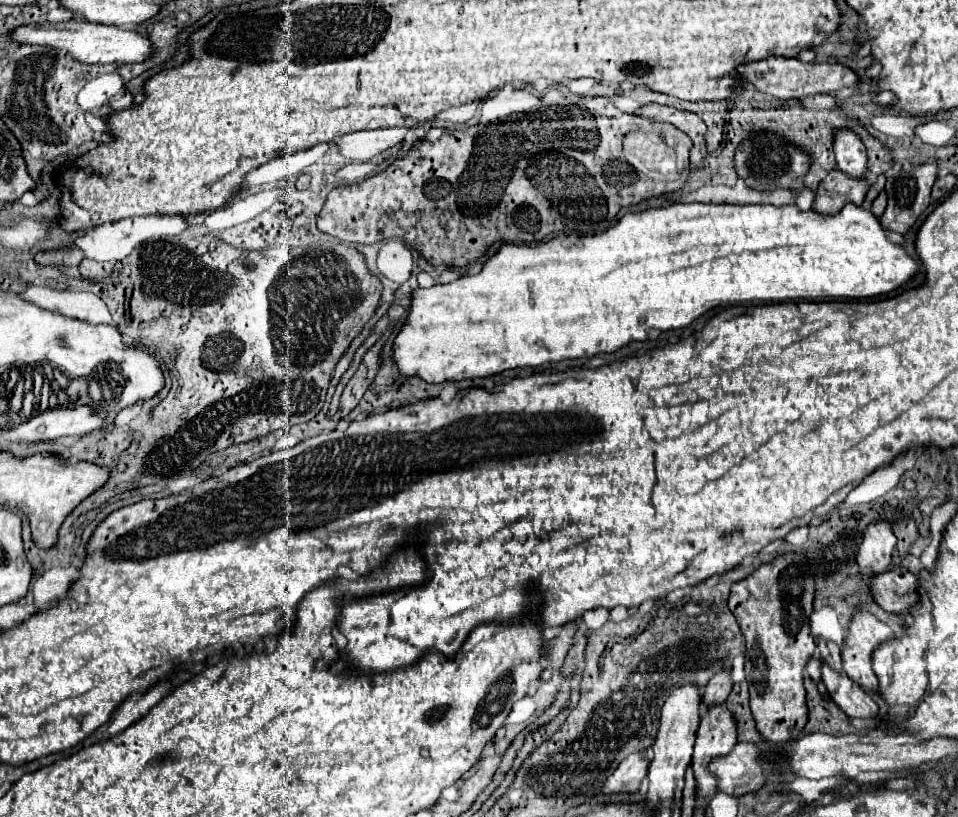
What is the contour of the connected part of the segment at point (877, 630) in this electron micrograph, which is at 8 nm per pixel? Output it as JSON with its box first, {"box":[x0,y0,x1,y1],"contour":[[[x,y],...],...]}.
{"box":[842,610,894,688],"contour":[[[864,610],[856,612],[850,620],[848,636],[842,642],[844,672],[850,678],[874,678],[876,688],[876,676],[872,672],[872,650],[892,636],[894,632],[890,626],[880,622],[874,614]]]}

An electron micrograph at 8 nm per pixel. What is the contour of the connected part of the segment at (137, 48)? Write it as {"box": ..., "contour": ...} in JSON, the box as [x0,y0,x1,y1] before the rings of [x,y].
{"box":[12,20,154,64],"contour":[[[70,20],[62,24],[28,24],[20,26],[12,32],[12,38],[16,42],[24,44],[42,44],[42,46],[52,46],[52,48],[64,48],[68,50],[78,62],[84,64],[110,64],[110,62],[124,62],[124,64],[136,64],[144,62],[152,56],[154,46],[150,38],[134,32],[134,30],[122,30],[118,26],[106,26],[106,24],[92,24],[86,20]]]}

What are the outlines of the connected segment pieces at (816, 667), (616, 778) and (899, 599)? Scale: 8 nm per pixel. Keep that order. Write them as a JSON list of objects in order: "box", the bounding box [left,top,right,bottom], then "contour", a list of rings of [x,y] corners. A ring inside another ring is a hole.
[{"box":[806,658,822,681],"contour":[[[812,658],[806,665],[806,673],[813,681],[821,681],[822,660]]]},{"box":[602,754,648,794],"contour":[[[630,754],[620,762],[616,772],[602,786],[604,794],[632,794],[640,788],[642,780],[648,774],[648,756],[646,754]]]},{"box":[870,566,918,614],"contour":[[[904,566],[890,568],[870,580],[870,594],[874,602],[892,614],[906,614],[910,606],[916,604],[918,578],[910,574]]]}]

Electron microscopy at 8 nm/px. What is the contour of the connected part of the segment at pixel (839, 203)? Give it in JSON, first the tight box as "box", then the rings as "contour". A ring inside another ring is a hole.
{"box":[812,170,868,214],"contour":[[[840,170],[828,172],[820,182],[812,210],[818,214],[838,214],[846,202],[862,204],[868,192],[868,182],[852,182],[852,178],[840,174]]]}

